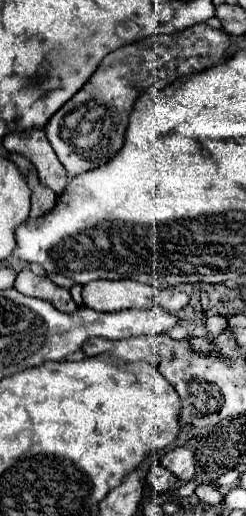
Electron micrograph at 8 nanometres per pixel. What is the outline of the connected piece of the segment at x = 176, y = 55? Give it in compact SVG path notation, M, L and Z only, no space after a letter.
M198 23L174 35L156 35L138 43L124 45L104 57L90 81L76 93L44 127L60 163L70 173L84 173L100 167L122 147L128 127L128 115L134 101L150 87L168 87L184 75L204 71L220 61L228 49L228 35L222 29L212 29Z

